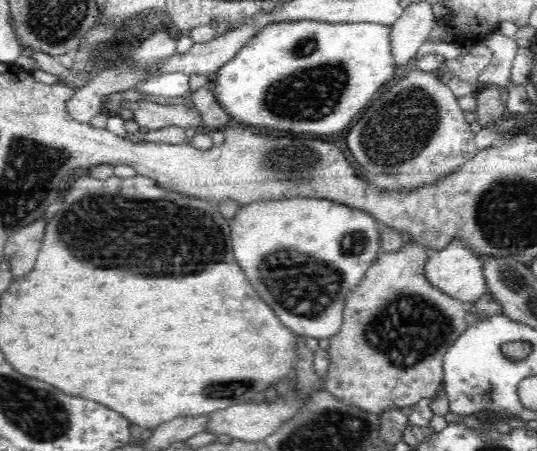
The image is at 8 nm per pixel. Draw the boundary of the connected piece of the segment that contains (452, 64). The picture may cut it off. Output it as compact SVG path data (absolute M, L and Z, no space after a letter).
M488 43L477 44L469 48L469 51L458 58L446 59L439 64L438 74L444 77L457 77L461 81L467 81L477 89L477 77L483 73L492 60L493 52Z

